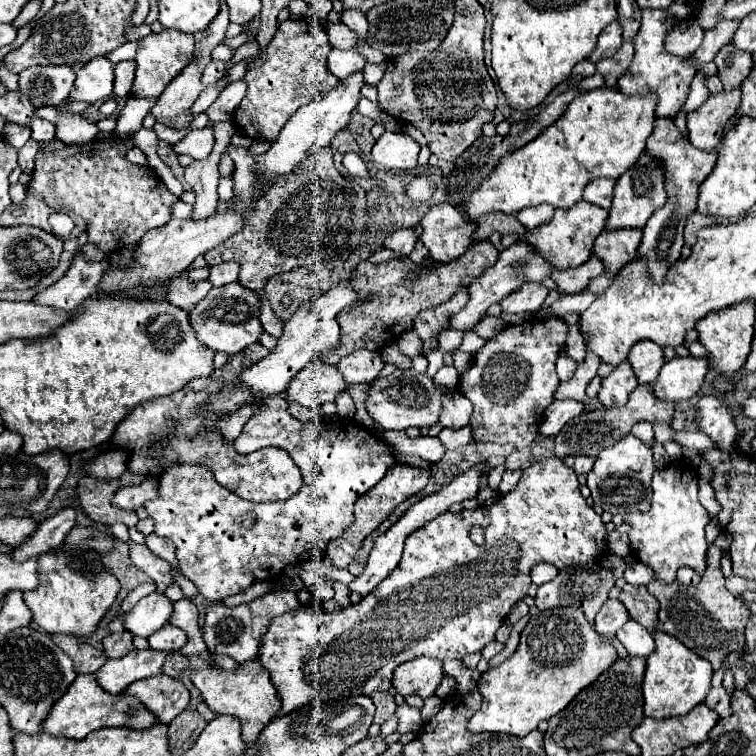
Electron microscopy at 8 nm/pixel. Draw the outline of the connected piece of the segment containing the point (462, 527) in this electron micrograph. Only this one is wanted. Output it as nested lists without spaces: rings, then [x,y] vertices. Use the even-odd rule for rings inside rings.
[[[556,456],[540,460],[538,464],[522,470],[516,488],[506,496],[500,496],[492,506],[462,510],[458,514],[448,510],[412,532],[406,538],[404,554],[398,566],[386,580],[378,584],[378,588],[374,588],[374,592],[366,594],[358,604],[352,604],[338,612],[298,606],[276,616],[270,622],[268,632],[262,636],[258,650],[258,660],[268,670],[282,702],[276,718],[310,704],[314,698],[332,702],[340,698],[388,692],[392,686],[394,668],[420,656],[436,660],[462,660],[464,656],[480,652],[484,648],[482,656],[490,660],[504,648],[504,644],[494,640],[494,634],[504,624],[510,608],[526,596],[532,584],[530,568],[534,564],[550,562],[556,568],[566,568],[600,562],[608,556],[608,552],[610,546],[606,526],[580,494],[574,470]],[[474,524],[484,528],[482,546],[470,540],[470,530]]]

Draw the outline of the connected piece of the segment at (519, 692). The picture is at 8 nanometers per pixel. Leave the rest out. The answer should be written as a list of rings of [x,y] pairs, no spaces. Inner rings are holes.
[[[580,608],[544,610],[528,620],[514,656],[482,674],[478,682],[482,706],[470,718],[468,728],[470,732],[526,736],[542,720],[550,720],[564,710],[580,690],[590,686],[616,660],[616,648],[594,630]]]

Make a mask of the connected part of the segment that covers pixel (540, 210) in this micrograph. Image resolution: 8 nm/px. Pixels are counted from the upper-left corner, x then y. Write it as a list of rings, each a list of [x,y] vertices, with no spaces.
[[[540,204],[538,208],[524,208],[524,210],[516,212],[514,216],[516,216],[516,220],[518,220],[522,226],[526,226],[526,228],[532,230],[532,228],[538,228],[538,226],[550,222],[550,218],[554,216],[554,206],[550,206],[550,204]]]

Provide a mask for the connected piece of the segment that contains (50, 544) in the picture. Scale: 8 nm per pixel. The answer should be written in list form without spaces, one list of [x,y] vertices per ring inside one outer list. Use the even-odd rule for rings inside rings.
[[[62,508],[58,514],[44,520],[40,524],[40,532],[34,532],[34,538],[30,538],[26,544],[22,544],[22,548],[14,550],[12,556],[16,560],[28,560],[28,558],[38,558],[40,554],[44,554],[48,550],[60,548],[60,544],[64,542],[66,534],[70,532],[70,528],[74,524],[76,524],[76,510]]]

